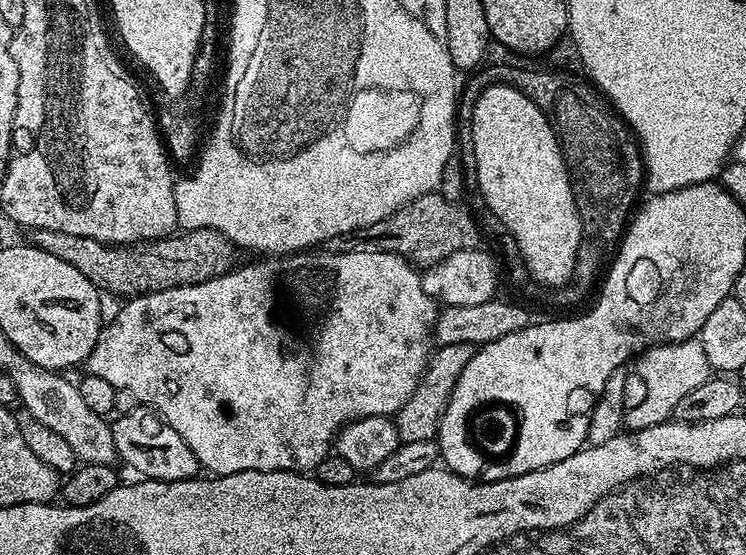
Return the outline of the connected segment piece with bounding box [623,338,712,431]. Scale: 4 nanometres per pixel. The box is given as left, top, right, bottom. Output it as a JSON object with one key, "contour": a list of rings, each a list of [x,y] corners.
{"contour":[[[694,338],[673,341],[670,344],[657,344],[648,348],[635,361],[634,370],[645,383],[646,395],[641,405],[625,411],[623,427],[627,431],[667,423],[675,413],[678,402],[690,394],[690,391],[696,390],[702,382],[708,380],[712,372],[700,342]]]}

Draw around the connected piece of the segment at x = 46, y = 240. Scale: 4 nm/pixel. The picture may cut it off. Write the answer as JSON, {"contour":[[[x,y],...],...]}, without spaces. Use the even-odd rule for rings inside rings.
{"contour":[[[33,228],[30,242],[35,248],[70,262],[74,270],[86,274],[90,282],[101,293],[131,298],[149,292],[161,292],[180,288],[183,284],[201,284],[224,276],[237,267],[238,249],[231,240],[213,228],[194,228],[185,231],[185,236],[173,234],[155,242],[141,242],[131,246],[103,244],[94,238],[82,238],[78,234],[62,234],[62,230],[42,230]]]}

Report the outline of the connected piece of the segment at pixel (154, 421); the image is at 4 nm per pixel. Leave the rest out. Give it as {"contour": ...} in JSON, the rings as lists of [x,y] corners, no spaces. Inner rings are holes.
{"contour":[[[137,406],[130,413],[117,415],[111,421],[111,428],[117,457],[125,460],[134,471],[141,472],[141,477],[149,480],[191,480],[201,471],[194,450],[182,442],[178,430],[171,428],[147,406]]]}

